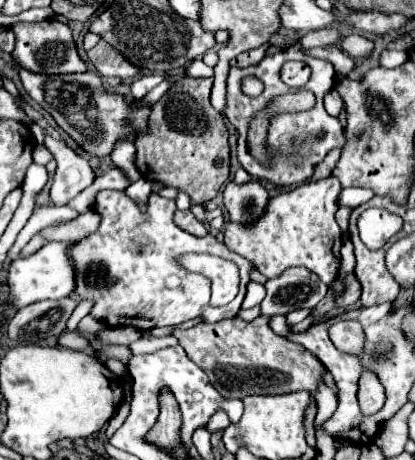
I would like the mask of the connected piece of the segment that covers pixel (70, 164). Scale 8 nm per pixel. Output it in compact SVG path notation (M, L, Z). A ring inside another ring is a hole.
M44 137L44 147L56 157L56 173L50 187L50 199L54 205L66 205L72 197L94 183L94 169L86 159L68 149L62 141Z

